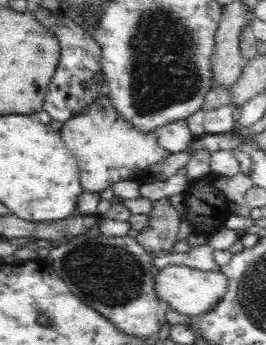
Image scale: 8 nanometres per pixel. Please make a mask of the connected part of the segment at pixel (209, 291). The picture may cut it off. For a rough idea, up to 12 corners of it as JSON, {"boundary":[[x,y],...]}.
{"boundary":[[184,265],[156,272],[157,298],[192,318],[229,286],[219,270]]}

